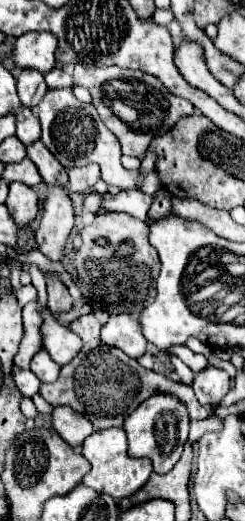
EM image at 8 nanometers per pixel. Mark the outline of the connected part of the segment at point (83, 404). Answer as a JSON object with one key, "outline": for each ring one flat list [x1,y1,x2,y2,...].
{"outline":[[93,314,79,316,77,320,71,322,69,328,83,340,83,348,67,366,61,368,61,374,59,374,59,378,55,382,43,384,39,388,39,394,51,406,67,404,67,406,75,408,79,414,87,416,87,420,93,424,95,430,123,426,123,420,141,402,151,398,151,394,171,394,171,396,179,398,179,402,183,402,187,406,189,420,203,420,203,418,211,416,209,406,201,406,197,402,195,392,193,392,191,386,173,382,173,380,169,380,169,378,165,378,165,376,157,374,153,370,147,370,137,360,123,354,121,350,105,346,101,342,101,338,99,338,101,324,97,322,97,318]]}

